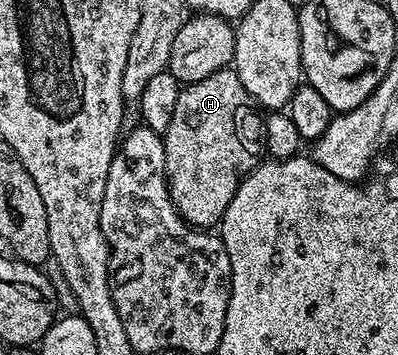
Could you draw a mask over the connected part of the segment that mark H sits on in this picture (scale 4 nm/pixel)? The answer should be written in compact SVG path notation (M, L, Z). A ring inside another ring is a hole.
M234 68L218 70L213 72L213 76L205 76L205 80L197 80L180 89L177 108L173 108L173 120L169 120L169 128L161 137L171 199L177 212L189 225L211 228L222 222L225 208L229 208L229 200L233 200L241 179L255 169L260 157L258 154L262 155L265 150L265 118L256 106L249 92L245 92L245 84L241 84Z

